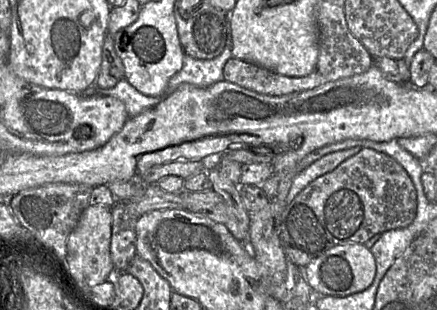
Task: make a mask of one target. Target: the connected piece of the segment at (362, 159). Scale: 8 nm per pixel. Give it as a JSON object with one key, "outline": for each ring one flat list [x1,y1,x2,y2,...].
{"outline":[[362,148,334,170,309,183,279,217,278,238,286,258,304,269,312,260,336,245,365,244,376,234,409,226,416,215,417,194,405,169,392,157,371,148]]}

